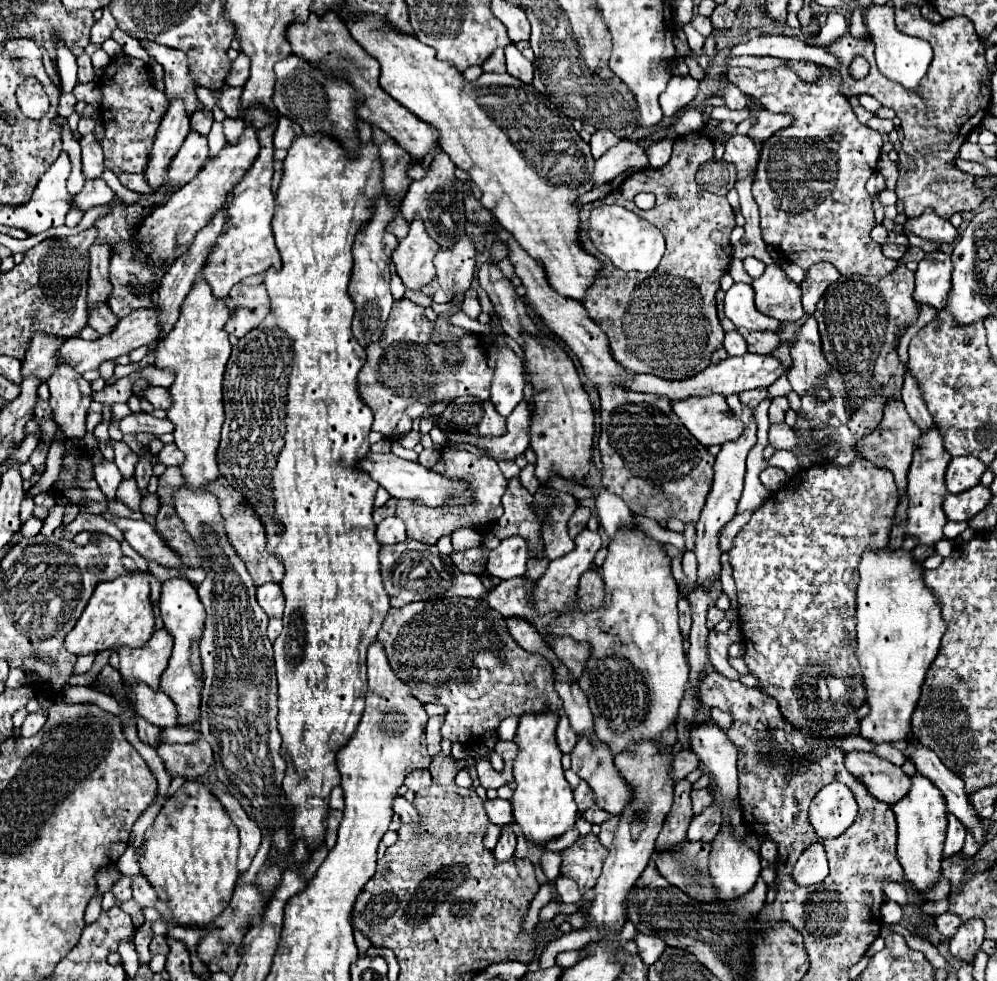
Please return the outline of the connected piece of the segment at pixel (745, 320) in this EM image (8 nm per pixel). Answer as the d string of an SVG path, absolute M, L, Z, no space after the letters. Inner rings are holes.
M733 284L725 294L725 316L737 328L749 328L749 330L761 330L761 332L771 330L779 334L781 322L755 310L753 298L755 294L749 284Z

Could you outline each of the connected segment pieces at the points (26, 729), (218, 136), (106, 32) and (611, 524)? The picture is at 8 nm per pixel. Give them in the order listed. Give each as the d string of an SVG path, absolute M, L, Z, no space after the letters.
M35 712L35 714L29 714L23 722L23 738L29 738L33 734L37 734L41 730L41 726L45 724L45 718L47 714L45 712Z
M213 122L213 128L207 138L209 138L209 158L215 158L221 152L221 148L225 146L225 136L223 136L219 122Z
M108 7L103 9L103 15L91 29L90 41L95 44L102 44L111 37L113 30L117 27L117 22L113 18Z
M601 488L601 492L597 492L595 504L597 504L599 522L601 522L601 526L603 526L603 530L605 530L605 534L609 538L613 538L613 534L619 530L621 522L631 520L629 506L621 498L617 498L609 490L605 490L605 488Z

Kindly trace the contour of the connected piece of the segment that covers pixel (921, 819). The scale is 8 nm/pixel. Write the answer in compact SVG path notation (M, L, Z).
M921 774L913 776L913 786L909 794L893 806L899 838L897 838L897 860L903 866L905 880L913 884L917 892L931 890L941 880L941 862L943 862L943 844L947 830L947 806L941 792L933 782Z

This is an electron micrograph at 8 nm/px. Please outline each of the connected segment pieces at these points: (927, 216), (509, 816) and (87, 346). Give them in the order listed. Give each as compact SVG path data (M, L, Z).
M925 212L919 218L909 218L903 226L903 234L915 234L919 238L937 242L937 244L947 244L957 240L959 232L953 228L953 224L949 220L937 218L931 212Z
M501 798L485 800L485 810L489 814L489 820L497 826L513 822L513 808L511 808L509 800L501 800Z
M153 302L153 306L147 306L143 310L135 310L129 316L121 318L111 334L107 334L107 336L103 336L95 342L87 342L87 340L81 340L81 338L69 338L61 346L61 350L57 350L57 364L69 364L79 374L83 374L99 368L99 364L105 362L105 360L115 360L117 356L129 354L131 350L135 350L139 346L147 346L147 344L159 340L161 336L163 336L163 330L161 330L161 318L159 318L159 304Z

